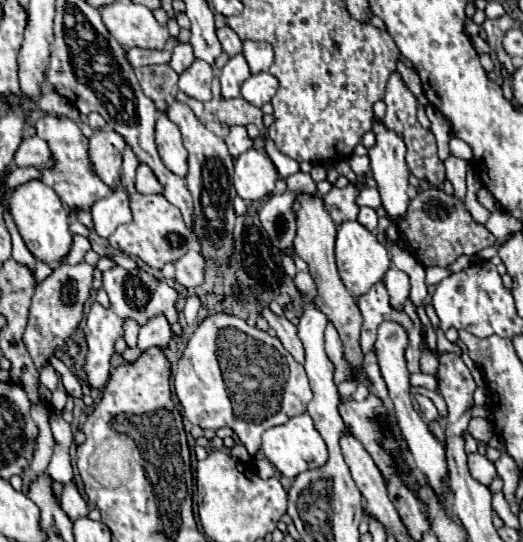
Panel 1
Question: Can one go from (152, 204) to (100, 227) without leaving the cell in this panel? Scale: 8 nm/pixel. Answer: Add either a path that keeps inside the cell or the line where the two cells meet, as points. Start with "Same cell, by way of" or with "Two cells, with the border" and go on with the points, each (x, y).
Two cells, with the border (107, 239), (120, 225), (128, 224), (132, 221), (132, 212), (129, 208), (128, 194), (125, 192), (125, 189), (117, 188), (113, 190)

